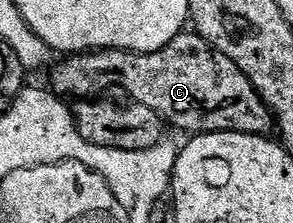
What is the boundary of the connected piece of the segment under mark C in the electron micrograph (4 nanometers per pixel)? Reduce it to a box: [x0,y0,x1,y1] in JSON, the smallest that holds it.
[49,34,272,137]

